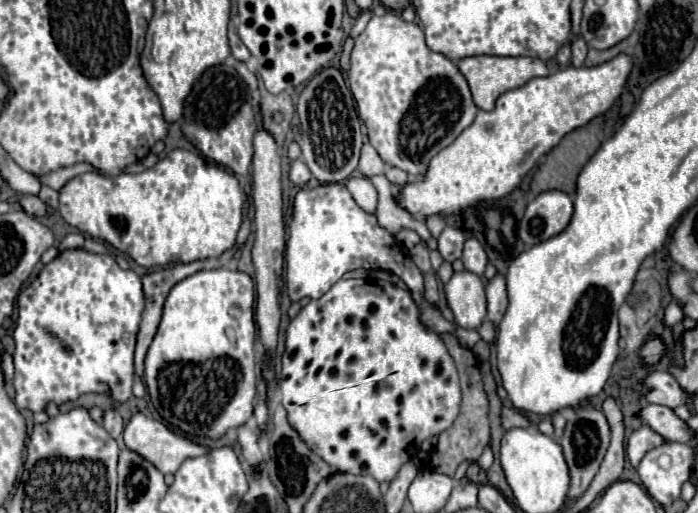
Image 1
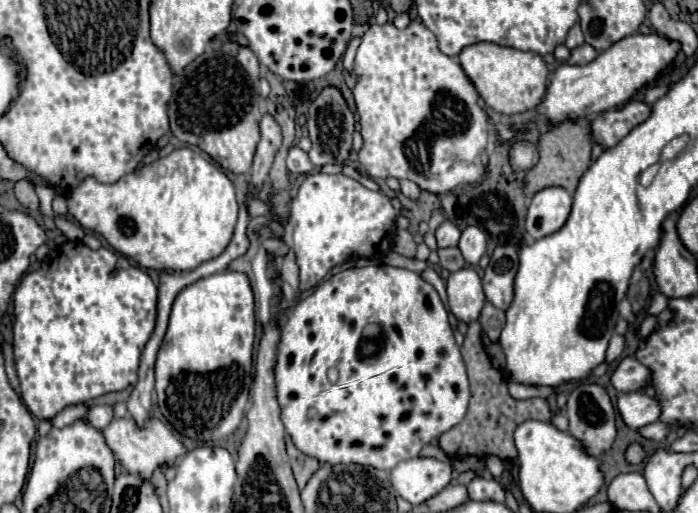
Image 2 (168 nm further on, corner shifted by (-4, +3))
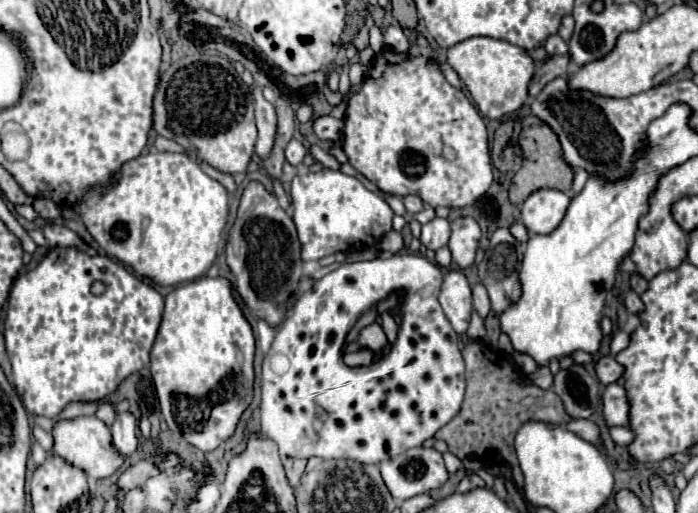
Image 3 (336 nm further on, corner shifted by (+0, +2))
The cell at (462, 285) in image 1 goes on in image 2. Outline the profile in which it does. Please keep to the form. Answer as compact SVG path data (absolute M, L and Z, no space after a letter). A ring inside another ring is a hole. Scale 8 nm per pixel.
M462 268L452 272L446 280L448 310L462 322L478 320L482 306L486 302L480 276L472 268Z

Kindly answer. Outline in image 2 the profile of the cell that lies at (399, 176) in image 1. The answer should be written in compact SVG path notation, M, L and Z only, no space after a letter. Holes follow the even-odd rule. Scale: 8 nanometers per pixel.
M402 180L400 186L402 186L402 194L404 194L406 198L418 202L418 198L420 198L420 188L418 188L414 182L410 182L410 180Z

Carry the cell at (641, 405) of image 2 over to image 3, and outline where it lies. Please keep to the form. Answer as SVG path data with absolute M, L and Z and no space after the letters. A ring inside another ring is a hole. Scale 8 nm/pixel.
M612 383L606 387L604 395L602 395L602 411L604 411L604 419L610 427L618 425L618 427L628 427L630 425L630 403L626 397L626 391L622 385Z

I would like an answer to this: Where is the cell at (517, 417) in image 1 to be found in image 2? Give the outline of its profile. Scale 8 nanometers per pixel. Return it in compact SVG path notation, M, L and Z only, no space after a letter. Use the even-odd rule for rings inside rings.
M470 322L468 334L462 344L462 356L464 356L464 362L468 368L468 378L470 378L470 388L472 388L468 414L460 424L456 424L452 430L448 430L440 436L440 448L450 458L498 456L500 460L516 460L518 452L516 452L516 446L512 444L512 432L516 430L516 426L526 420L550 422L552 412L550 412L546 398L516 400L508 394L508 378L492 366L492 362L484 350L484 344L480 340L480 330L482 328L478 322ZM504 386L506 386L506 394L504 394Z

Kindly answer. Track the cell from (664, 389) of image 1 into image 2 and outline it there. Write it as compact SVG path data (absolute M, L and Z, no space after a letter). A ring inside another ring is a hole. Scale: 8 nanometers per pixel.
M622 358L612 372L610 382L618 392L640 390L642 386L650 384L650 370L642 366L636 358Z

